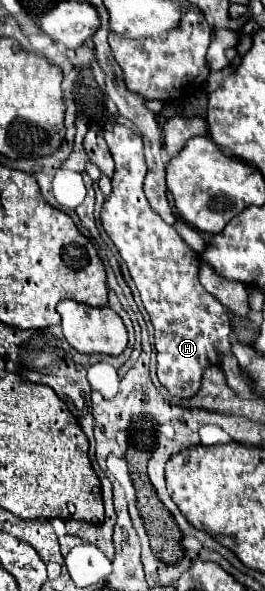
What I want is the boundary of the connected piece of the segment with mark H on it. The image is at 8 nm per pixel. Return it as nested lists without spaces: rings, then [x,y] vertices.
[[[107,125],[105,141],[115,161],[115,175],[111,179],[113,193],[107,197],[101,211],[103,229],[127,263],[155,327],[157,377],[161,385],[175,397],[193,397],[199,391],[205,367],[217,365],[219,353],[231,355],[229,315],[225,307],[199,283],[197,253],[171,225],[163,223],[147,203],[143,193],[143,179],[147,173],[143,139],[125,125]]]

